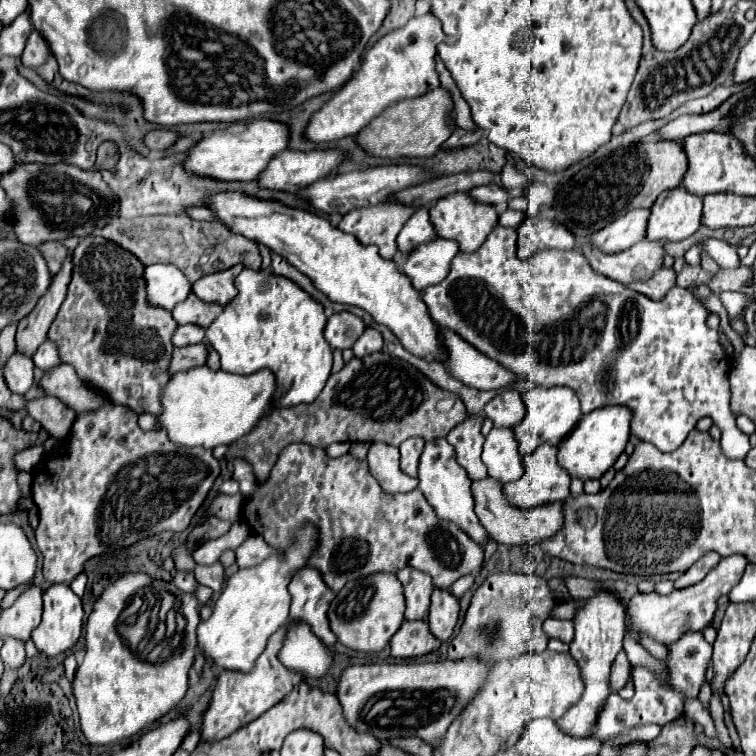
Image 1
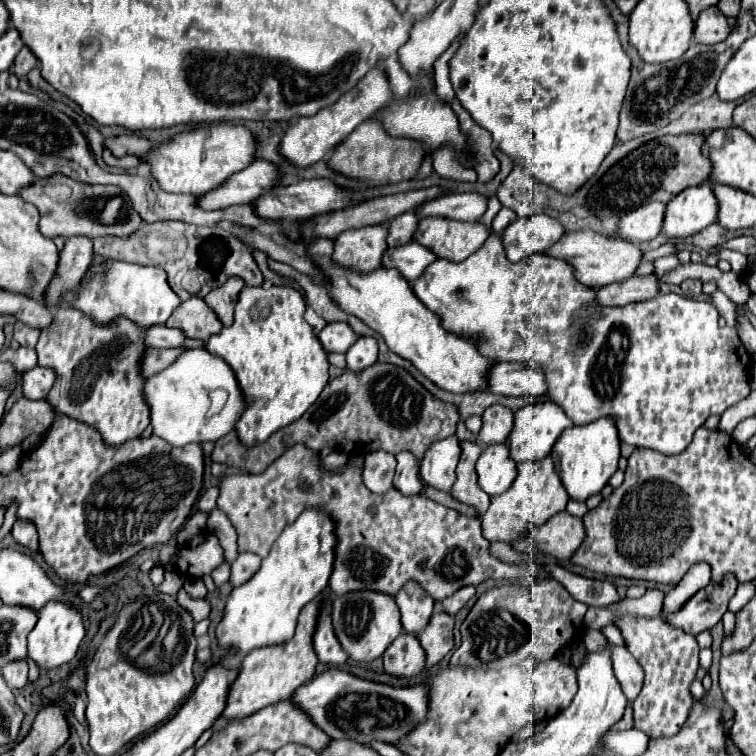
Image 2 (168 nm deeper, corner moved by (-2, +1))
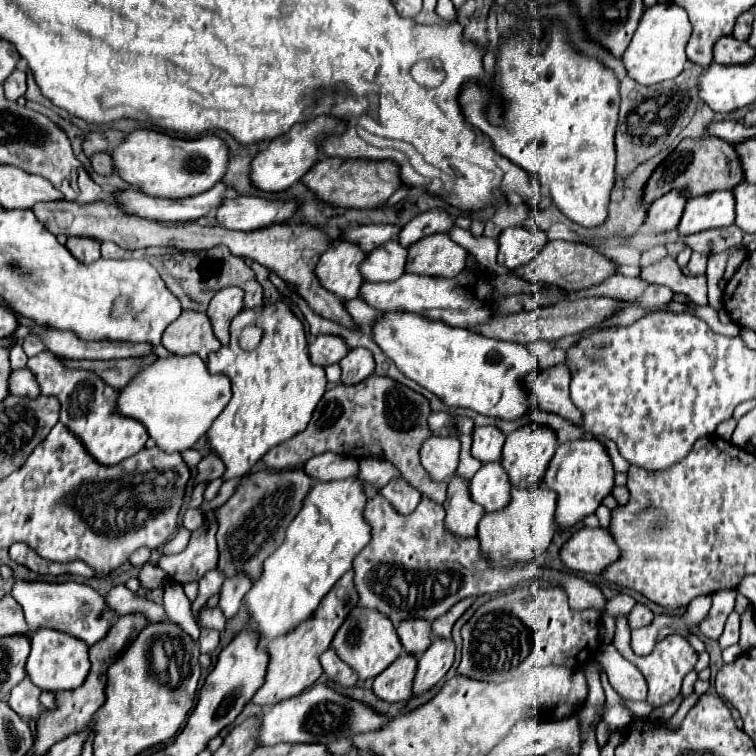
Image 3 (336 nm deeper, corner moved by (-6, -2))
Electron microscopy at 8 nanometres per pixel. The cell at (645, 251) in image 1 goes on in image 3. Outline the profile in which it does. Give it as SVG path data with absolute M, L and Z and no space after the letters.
M550 240L526 266L516 268L516 276L528 280L528 282L548 282L556 284L564 290L584 290L602 284L606 278L614 276L618 270L618 264L612 262L606 254L602 254L598 248L568 240Z

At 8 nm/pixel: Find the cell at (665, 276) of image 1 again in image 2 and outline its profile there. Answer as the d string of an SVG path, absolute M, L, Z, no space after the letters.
M654 275L630 277L620 283L610 283L596 293L596 303L602 307L624 307L626 303L638 303L654 299L658 295L658 279Z

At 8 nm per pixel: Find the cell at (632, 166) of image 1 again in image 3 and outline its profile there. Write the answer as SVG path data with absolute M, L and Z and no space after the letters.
M704 136L700 140L684 138L664 158L664 162L650 174L644 186L644 192L642 192L642 202L644 204L654 202L656 198L660 198L662 194L670 190L678 190L686 198L702 196L714 190L732 190L740 180L742 180L742 168L740 168L740 162L738 162L738 156L732 144L728 144L722 138L714 138L714 136Z

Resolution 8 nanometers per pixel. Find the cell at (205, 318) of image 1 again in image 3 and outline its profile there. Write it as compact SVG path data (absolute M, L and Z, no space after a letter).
M184 310L178 320L166 328L162 336L162 346L178 356L200 354L206 360L206 356L210 352L216 352L222 344L214 336L210 318L204 312Z

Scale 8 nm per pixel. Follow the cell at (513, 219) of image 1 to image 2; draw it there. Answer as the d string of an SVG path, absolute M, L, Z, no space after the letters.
M502 207L500 211L498 211L498 215L494 217L494 221L492 221L492 231L496 231L496 233L502 233L512 221L516 219L516 215L510 211L510 209L506 209L506 207Z

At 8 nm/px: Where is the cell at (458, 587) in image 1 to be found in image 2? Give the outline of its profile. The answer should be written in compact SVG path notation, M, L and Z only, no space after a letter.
M462 587L462 589L458 589L452 597L448 597L448 599L444 599L440 605L442 605L442 611L444 613L448 613L448 615L456 615L466 603L468 603L468 599L474 595L474 587Z

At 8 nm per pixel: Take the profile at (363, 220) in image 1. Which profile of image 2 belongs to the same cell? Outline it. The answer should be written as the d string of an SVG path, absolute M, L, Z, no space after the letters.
M370 225L348 229L334 241L332 261L354 273L370 273L378 269L382 253L386 251L388 229L384 225Z

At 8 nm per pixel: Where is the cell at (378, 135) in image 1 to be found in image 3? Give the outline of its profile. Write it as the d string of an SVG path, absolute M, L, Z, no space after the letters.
M322 158L302 178L302 182L316 192L324 202L338 208L376 208L382 206L400 186L400 166L392 160L366 158Z

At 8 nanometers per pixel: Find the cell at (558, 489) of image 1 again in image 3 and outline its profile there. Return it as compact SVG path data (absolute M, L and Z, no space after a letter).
M542 482L532 484L528 488L514 486L510 504L504 510L486 514L478 524L478 538L482 552L496 566L508 566L512 562L528 562L542 556L554 536L556 504L558 504L556 492L542 486Z

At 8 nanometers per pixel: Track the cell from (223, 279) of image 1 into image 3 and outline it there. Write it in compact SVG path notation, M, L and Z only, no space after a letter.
M226 288L226 290L220 290L210 300L210 306L208 306L206 314L212 320L214 334L218 336L218 340L222 344L228 344L228 340L230 340L230 334L228 334L230 322L244 308L244 298L242 296L244 296L242 290L238 290L238 288Z

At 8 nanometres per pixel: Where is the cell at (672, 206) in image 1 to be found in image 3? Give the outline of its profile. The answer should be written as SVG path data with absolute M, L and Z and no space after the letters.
M730 190L708 192L694 196L686 202L682 220L678 224L678 234L688 236L702 230L710 230L710 224L722 224L724 228L734 222L734 196Z

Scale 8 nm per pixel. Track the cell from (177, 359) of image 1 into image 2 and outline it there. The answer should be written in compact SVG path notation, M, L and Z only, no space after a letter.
M146 349L142 355L140 371L142 377L150 377L162 369L166 369L170 363L176 361L176 357L182 353L182 349Z

